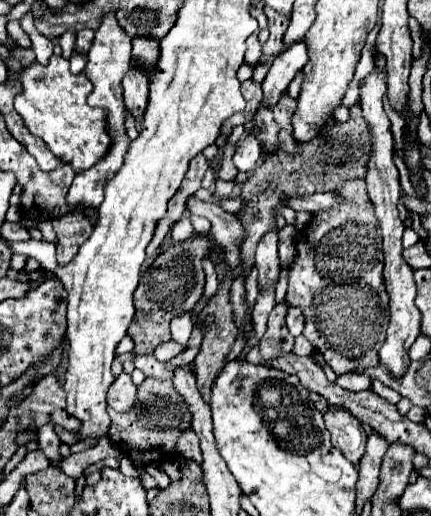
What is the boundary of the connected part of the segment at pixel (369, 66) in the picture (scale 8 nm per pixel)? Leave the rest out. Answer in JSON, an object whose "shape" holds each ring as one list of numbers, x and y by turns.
{"shape":[[378,22,377,25,367,36,365,45,362,49,361,56,359,59,359,83,373,70,375,67,374,58,372,50,375,46,375,41,381,28,381,22]]}

